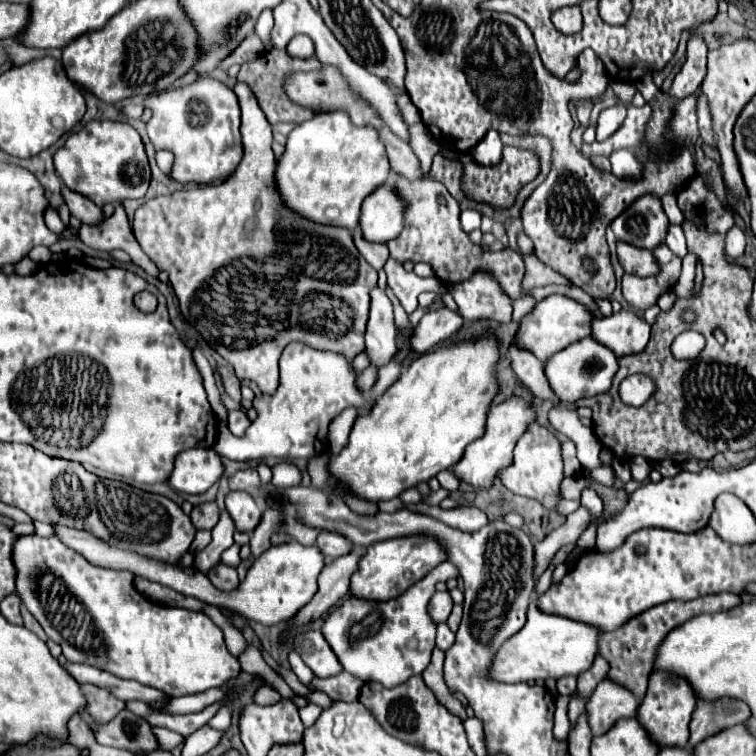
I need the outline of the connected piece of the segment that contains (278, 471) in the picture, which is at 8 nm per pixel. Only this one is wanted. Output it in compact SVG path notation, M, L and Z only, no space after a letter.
M277 463L273 467L273 479L271 483L281 487L281 489L287 489L287 487L295 487L301 482L301 473L295 465L291 463Z

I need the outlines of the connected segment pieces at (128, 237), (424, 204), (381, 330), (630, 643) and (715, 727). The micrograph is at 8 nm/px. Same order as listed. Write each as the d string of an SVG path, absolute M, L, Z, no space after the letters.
M117 205L115 213L111 217L107 217L105 221L101 221L101 225L81 225L79 237L91 249L99 249L99 251L123 249L129 253L133 263L137 263L145 269L147 275L157 277L157 273L159 273L159 269L149 261L149 257L141 251L139 243L135 241L123 205Z
M415 123L409 125L409 145L413 149L413 153L417 155L419 163L421 163L421 181L405 181L405 177L397 175L393 189L395 193L403 199L405 203L405 227L399 233L397 239L389 241L387 247L391 251L391 257L399 263L411 261L411 263L427 263L433 267L437 279L445 285L451 287L455 283L467 281L473 273L477 271L487 271L491 273L501 289L511 297L511 299L519 299L525 295L531 295L535 301L541 301L549 295L565 295L569 299L575 299L577 303L585 305L589 309L589 313L593 313L593 317L601 317L601 311L595 303L593 297L589 297L583 289L575 287L575 285L547 285L547 287L535 287L531 291L523 289L523 277L525 277L525 263L521 259L521 255L513 249L503 249L497 253L487 253L483 251L479 245L471 243L469 235L461 229L459 225L459 203L449 195L449 191L445 189L443 183L435 181L433 177L429 177L431 171L431 159L437 153L439 145L437 141L433 141L431 133L427 131L427 127L423 123Z
M377 287L371 291L371 313L365 333L365 353L377 369L387 365L395 353L395 331L393 303Z
M715 593L713 597L699 597L697 601L667 601L665 605L655 605L653 609L647 609L645 613L639 613L637 617L631 617L625 625L621 625L621 629L615 629L613 633L601 633L599 653L605 653L605 659L609 661L607 679L627 687L637 699L643 699L649 675L653 671L655 649L663 641L663 637L673 627L685 623L687 619L691 619L695 615L727 611L727 609L739 605L739 603L741 603L741 599L733 593Z
M719 699L715 703L697 701L697 709L691 717L691 737L689 745L695 747L705 737L711 737L713 733L719 733L721 729L729 729L737 723L745 723L751 717L749 707L739 699Z

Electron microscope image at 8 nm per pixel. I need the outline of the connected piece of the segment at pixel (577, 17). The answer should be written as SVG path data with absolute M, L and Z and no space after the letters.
M578 5L557 10L553 13L551 20L555 27L565 35L578 33L583 26L582 14Z

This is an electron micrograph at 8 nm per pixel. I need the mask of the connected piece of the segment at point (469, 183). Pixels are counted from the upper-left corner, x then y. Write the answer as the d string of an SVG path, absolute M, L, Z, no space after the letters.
M503 147L503 157L497 165L481 165L475 163L471 155L461 155L459 157L463 165L463 177L461 177L461 189L467 199L477 201L477 203L487 203L493 209L509 209L513 207L517 193L523 185L531 183L539 175L539 155L531 149L519 149L519 147Z

